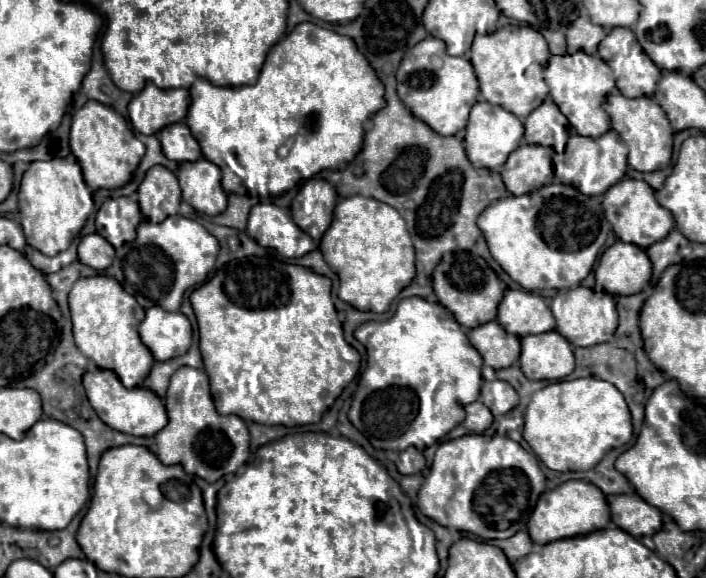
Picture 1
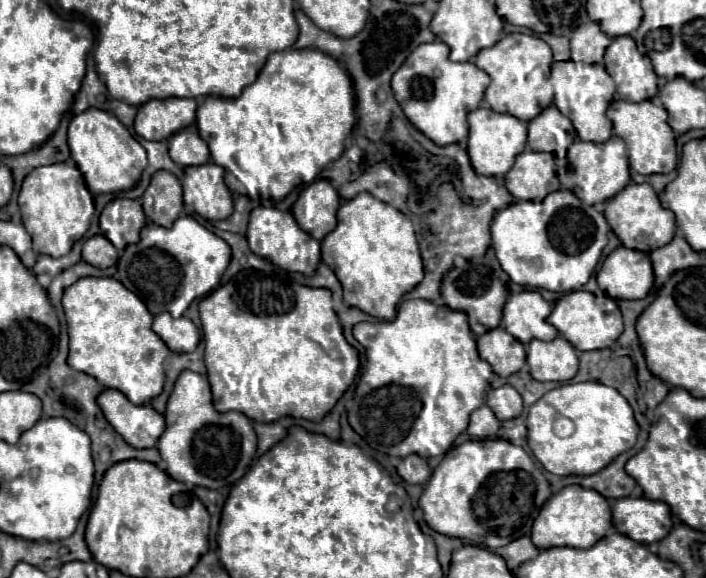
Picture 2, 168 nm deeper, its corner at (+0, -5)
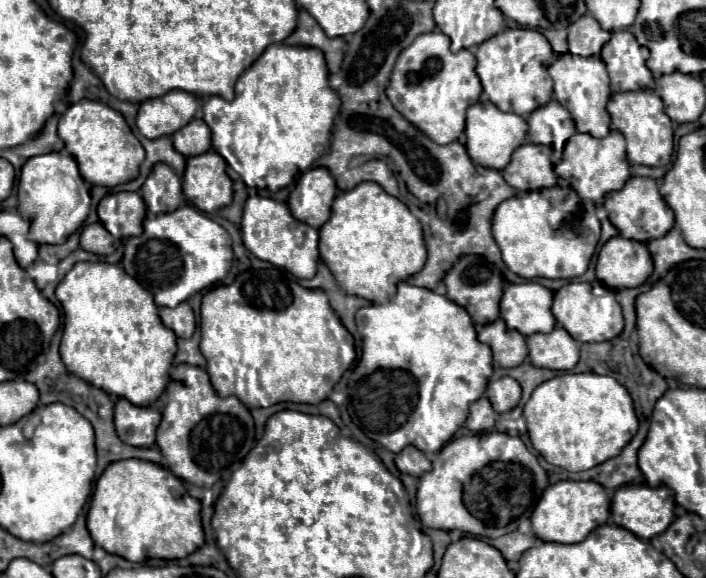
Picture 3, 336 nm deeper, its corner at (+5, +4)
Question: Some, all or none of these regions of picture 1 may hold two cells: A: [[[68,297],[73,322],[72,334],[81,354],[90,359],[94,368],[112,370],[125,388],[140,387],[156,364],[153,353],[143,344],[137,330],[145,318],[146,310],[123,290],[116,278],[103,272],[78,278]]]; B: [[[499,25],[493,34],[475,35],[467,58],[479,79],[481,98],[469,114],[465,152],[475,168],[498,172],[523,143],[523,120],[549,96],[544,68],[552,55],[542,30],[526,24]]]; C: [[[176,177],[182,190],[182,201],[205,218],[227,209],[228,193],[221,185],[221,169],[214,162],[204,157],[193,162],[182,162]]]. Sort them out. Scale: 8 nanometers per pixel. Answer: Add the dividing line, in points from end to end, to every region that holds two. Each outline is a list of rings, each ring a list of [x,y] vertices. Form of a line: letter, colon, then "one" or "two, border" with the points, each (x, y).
A: one
B: two, border (480, 99), (501, 105), (522, 120)
C: one

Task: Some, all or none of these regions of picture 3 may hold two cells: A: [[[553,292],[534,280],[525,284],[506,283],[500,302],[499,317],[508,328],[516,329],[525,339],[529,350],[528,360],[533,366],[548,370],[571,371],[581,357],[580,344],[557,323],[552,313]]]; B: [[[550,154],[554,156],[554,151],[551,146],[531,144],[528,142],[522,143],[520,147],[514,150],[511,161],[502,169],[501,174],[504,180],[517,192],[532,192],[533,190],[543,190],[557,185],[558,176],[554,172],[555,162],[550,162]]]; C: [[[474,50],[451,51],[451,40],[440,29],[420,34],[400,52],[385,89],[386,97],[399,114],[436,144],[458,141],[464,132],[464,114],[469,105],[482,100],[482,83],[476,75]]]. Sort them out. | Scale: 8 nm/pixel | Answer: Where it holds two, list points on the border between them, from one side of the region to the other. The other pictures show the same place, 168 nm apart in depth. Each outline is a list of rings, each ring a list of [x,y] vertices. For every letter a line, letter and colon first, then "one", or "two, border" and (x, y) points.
A: two, border (557, 323), (549, 332), (531, 333), (525, 337)
B: one
C: one

